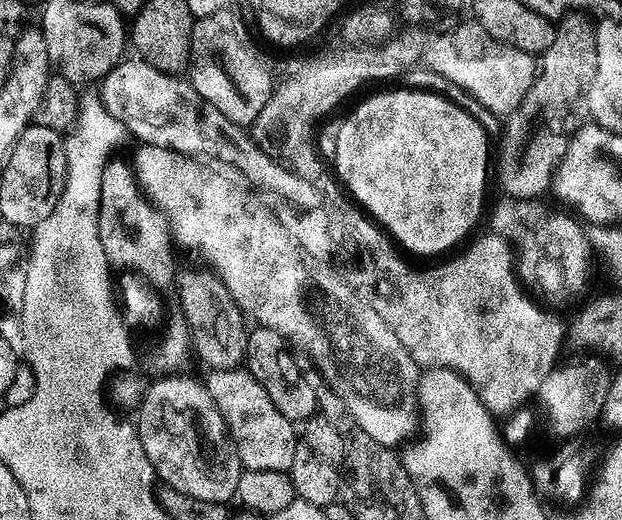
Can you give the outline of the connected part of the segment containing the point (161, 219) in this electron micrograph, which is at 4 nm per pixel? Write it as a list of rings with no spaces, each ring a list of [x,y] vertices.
[[[111,159],[104,167],[104,175],[100,178],[100,223],[98,226],[100,227],[100,243],[104,243],[104,251],[111,266],[124,265],[139,269],[144,276],[151,277],[154,281],[162,281],[165,277],[175,276],[174,253],[170,250],[170,245],[172,246],[170,224],[166,214],[143,192],[143,187],[138,184],[138,174],[129,160]]]

